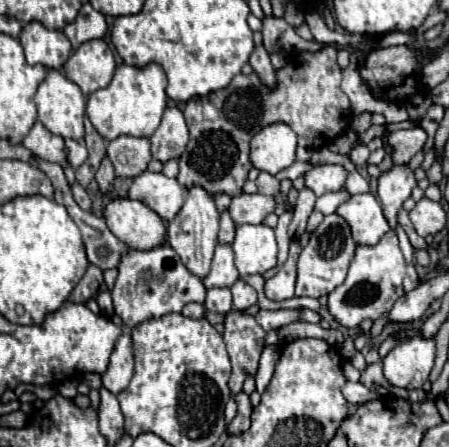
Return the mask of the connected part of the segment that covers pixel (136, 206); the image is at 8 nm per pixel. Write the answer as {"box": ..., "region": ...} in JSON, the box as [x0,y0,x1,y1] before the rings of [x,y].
{"box":[104,199,164,251],"region":[[[112,199],[104,211],[108,229],[130,249],[150,251],[164,243],[164,221],[142,201]]]}

